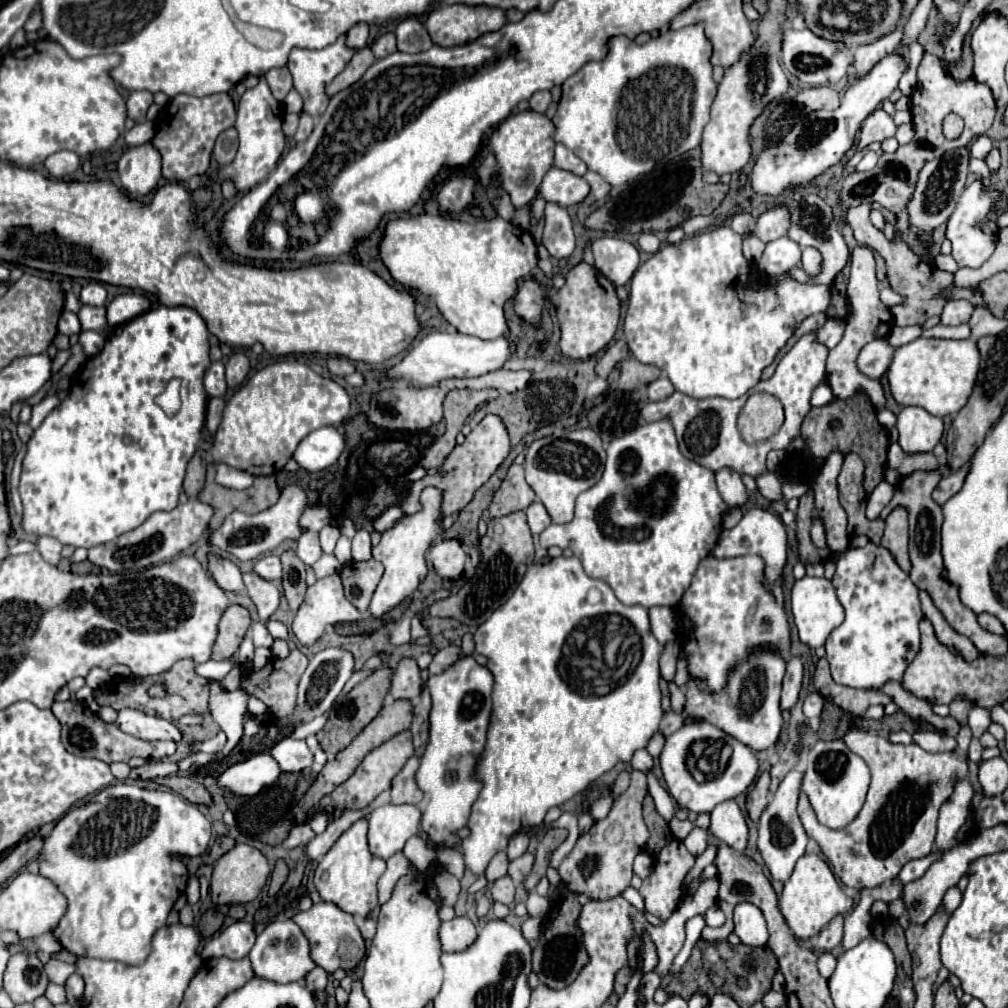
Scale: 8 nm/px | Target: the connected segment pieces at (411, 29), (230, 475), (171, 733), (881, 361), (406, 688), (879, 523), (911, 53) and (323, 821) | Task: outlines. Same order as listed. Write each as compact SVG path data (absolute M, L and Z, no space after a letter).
M406 18L402 20L396 30L396 44L398 44L398 50L400 52L408 52L408 54L414 54L414 52L422 52L422 50L430 50L434 44L424 28L424 24L418 20L418 18Z
M216 464L216 482L226 488L246 490L248 486L252 486L252 476L244 470L236 470L226 464Z
M134 708L120 710L116 726L122 732L126 732L126 734L130 734L134 738L140 738L140 740L148 740L148 742L174 740L178 744L182 740L182 732L170 720L150 716L146 712L134 710Z
M886 340L870 342L860 352L860 358L858 358L860 372L868 374L870 378L880 378L882 374L886 374L888 366L890 366L892 354L894 354L894 346L890 346Z
M402 658L400 664L394 668L388 698L416 698L416 660L414 658Z
M846 454L842 472L838 476L838 492L840 504L848 514L848 534L850 536L868 536L870 542L880 544L884 532L884 520L868 520L864 516L866 510L866 494L862 488L864 478L864 462L858 454Z
M914 42L908 48L908 62L910 62L910 68L918 68L918 64L920 64L920 60L922 60L922 56L926 54L926 50L924 50L924 46L919 44L918 42Z
M326 812L314 814L314 818L310 820L310 826L312 826L314 834L322 834L326 830L326 826L328 826L328 814Z

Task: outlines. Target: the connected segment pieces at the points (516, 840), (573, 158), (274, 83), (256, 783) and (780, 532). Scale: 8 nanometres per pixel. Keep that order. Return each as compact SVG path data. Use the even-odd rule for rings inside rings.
M520 832L520 834L516 834L514 838L512 838L512 842L508 844L508 858L516 858L516 856L520 856L524 850L526 850L526 846L528 846L528 836L524 834L524 832Z
M556 144L554 166L560 168L560 170L568 170L568 172L572 172L576 176L584 176L584 172L588 170L586 164L572 150L568 150L564 144Z
M286 66L268 70L264 74L264 78L266 78L266 82L268 82L270 90L272 90L272 96L278 102L282 102L286 98L286 94L292 90L292 74L290 74L290 70Z
M254 754L244 762L226 768L216 784L234 796L256 796L260 790L272 786L280 776L280 768L270 754Z
M750 508L742 520L732 528L720 534L720 540L714 548L716 558L740 556L740 554L758 554L766 562L766 584L776 586L782 576L782 568L786 564L786 530L778 516L762 508Z

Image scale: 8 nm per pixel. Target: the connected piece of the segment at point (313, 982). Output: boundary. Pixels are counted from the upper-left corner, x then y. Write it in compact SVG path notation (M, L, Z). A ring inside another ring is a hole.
M316 966L312 972L308 972L304 982L306 982L308 990L324 990L328 984L328 974L320 966Z

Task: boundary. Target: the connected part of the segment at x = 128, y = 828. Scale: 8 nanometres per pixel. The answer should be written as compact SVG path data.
M134 784L106 786L96 796L92 796L86 804L82 804L82 806L70 810L68 814L64 814L56 822L56 826L52 828L50 836L44 840L44 846L42 846L42 852L40 852L40 858L38 858L38 862L40 862L40 874L46 876L46 878L52 878L52 882L56 882L56 886L60 888L60 892L68 898L68 910L66 910L64 918L60 920L60 924L54 930L54 936L58 938L58 942L62 944L62 948L66 948L68 952L72 952L76 956L86 956L88 950L94 950L94 958L100 958L100 960L124 962L124 964L130 964L130 966L142 964L148 958L150 950L152 950L150 942L152 942L154 932L166 924L168 912L172 910L172 906L178 900L180 892L186 890L188 870L186 870L186 864L182 862L182 858L184 856L195 857L204 854L206 848L208 848L208 842L210 842L210 836L212 836L210 822L206 820L206 816L192 802L184 800L178 794L166 792L166 790L144 790L144 788L134 786Z

